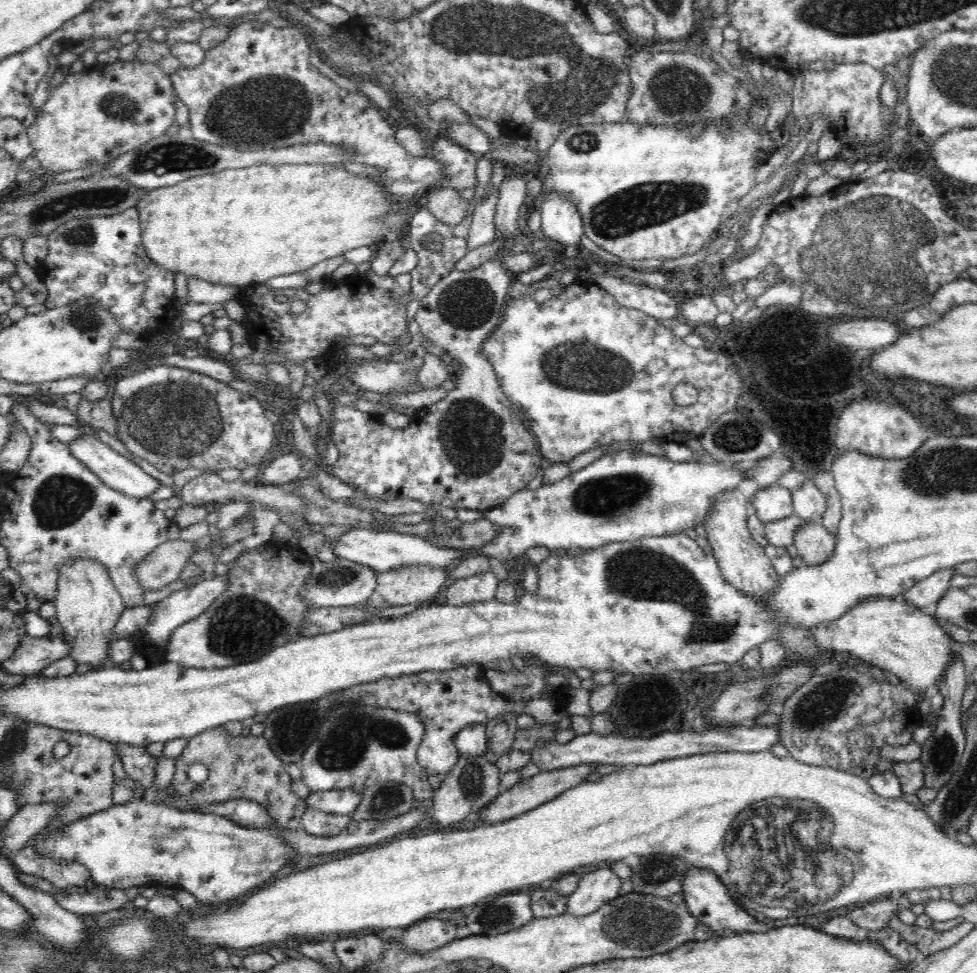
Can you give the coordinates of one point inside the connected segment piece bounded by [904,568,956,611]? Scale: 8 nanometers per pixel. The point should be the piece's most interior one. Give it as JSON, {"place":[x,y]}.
{"place":[926,594]}

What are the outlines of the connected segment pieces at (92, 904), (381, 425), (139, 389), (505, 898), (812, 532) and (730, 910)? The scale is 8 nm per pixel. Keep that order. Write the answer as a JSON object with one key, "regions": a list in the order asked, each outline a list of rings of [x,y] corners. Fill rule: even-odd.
{"regions":[[[[94,886],[85,893],[63,893],[52,892],[56,902],[68,912],[74,914],[102,914],[120,908],[128,902],[126,891],[122,888],[110,888],[106,886]]],[[[497,257],[469,271],[452,269],[432,290],[420,300],[415,318],[424,337],[444,348],[460,366],[455,388],[440,401],[416,410],[408,427],[392,428],[374,413],[362,412],[351,405],[333,402],[332,424],[328,439],[338,448],[337,461],[330,468],[332,474],[353,486],[368,498],[392,500],[408,497],[424,503],[438,503],[444,508],[479,510],[491,508],[508,500],[512,494],[526,489],[540,470],[540,452],[537,438],[528,430],[513,404],[506,398],[498,382],[492,363],[480,353],[481,346],[493,334],[504,316],[509,299],[510,278]]],[[[156,364],[122,377],[116,382],[111,407],[124,448],[168,476],[186,468],[198,468],[208,474],[224,468],[238,468],[239,472],[248,466],[262,468],[277,447],[274,425],[264,415],[266,406],[258,399],[232,389],[229,383],[179,366]]],[[[530,892],[492,895],[479,900],[466,920],[472,935],[498,936],[530,924],[535,916],[530,906]]],[[[821,520],[808,521],[799,526],[793,544],[803,563],[809,566],[818,566],[830,560],[836,548],[835,536],[824,527]]],[[[691,866],[690,869],[683,872],[681,881],[684,905],[698,922],[703,922],[712,930],[734,930],[734,932],[766,932],[768,930],[768,926],[758,924],[752,916],[740,908],[740,905],[736,904],[735,899],[714,871]]]]}

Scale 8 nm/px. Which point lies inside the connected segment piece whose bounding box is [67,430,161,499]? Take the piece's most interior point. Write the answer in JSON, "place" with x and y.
{"place":[118,472]}

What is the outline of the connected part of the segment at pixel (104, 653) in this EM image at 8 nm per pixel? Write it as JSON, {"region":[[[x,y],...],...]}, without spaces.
{"region":[[[74,560],[60,568],[58,589],[54,601],[62,636],[72,645],[70,657],[76,662],[91,664],[93,670],[108,658],[111,634],[126,609],[122,596],[113,584],[108,570],[96,560]]]}

